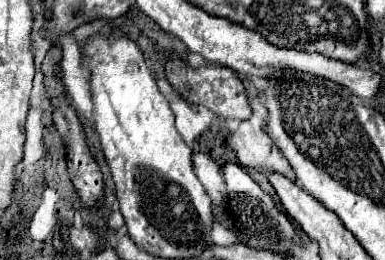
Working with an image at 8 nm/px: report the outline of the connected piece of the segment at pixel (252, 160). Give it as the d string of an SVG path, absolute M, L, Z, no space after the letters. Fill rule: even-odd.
M244 79L244 85L252 101L254 113L248 121L242 121L240 127L230 135L228 139L230 147L236 151L242 167L260 171L264 175L270 175L270 171L276 171L286 179L296 181L296 175L292 175L292 167L288 167L288 159L280 155L280 149L276 147L276 143L272 143L272 137L264 131L264 121L268 119L266 107L258 101L254 85L246 79Z

